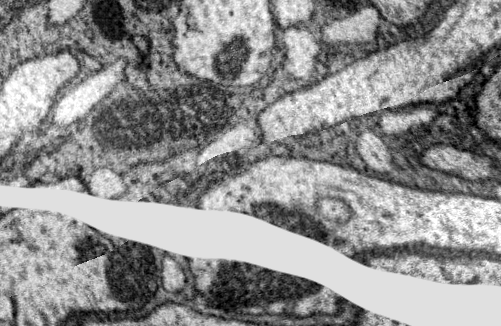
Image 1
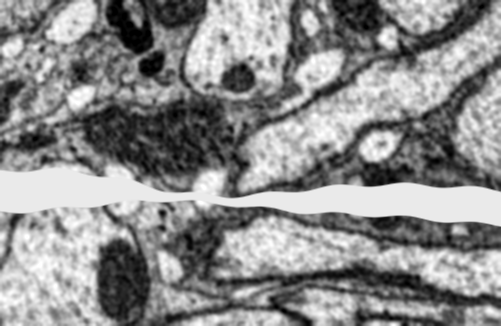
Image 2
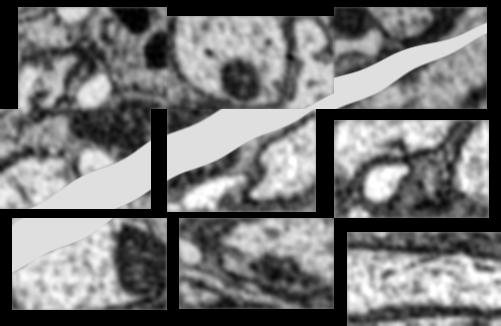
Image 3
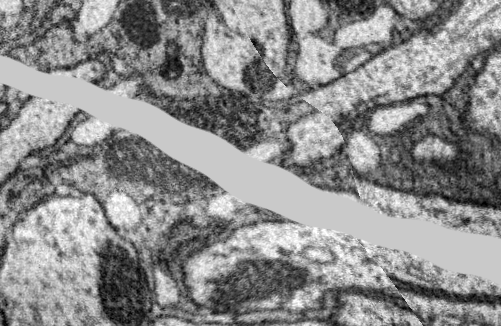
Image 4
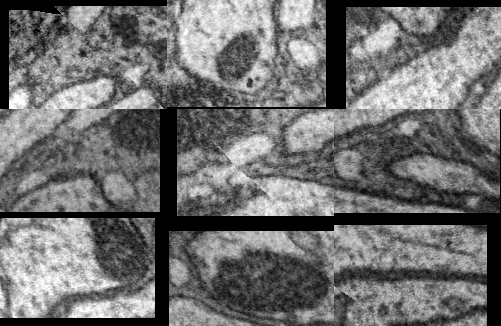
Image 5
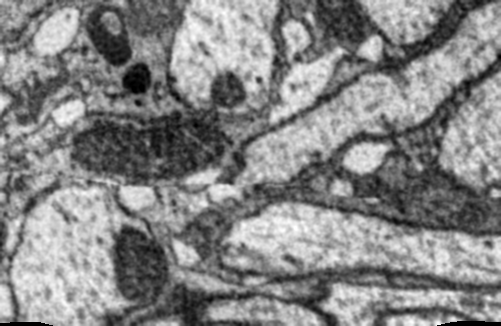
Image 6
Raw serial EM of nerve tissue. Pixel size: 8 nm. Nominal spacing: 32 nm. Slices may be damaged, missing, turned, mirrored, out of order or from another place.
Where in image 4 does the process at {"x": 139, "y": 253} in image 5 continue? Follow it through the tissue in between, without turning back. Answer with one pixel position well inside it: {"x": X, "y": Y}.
{"x": 65, "y": 270}

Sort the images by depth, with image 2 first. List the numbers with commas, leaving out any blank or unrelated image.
2, 6, 3, 4, 1, 5

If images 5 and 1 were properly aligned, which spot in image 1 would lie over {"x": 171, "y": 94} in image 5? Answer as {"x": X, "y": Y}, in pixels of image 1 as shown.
{"x": 174, "y": 93}

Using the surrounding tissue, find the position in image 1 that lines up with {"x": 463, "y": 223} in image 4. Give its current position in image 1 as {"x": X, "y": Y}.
{"x": 496, "y": 221}

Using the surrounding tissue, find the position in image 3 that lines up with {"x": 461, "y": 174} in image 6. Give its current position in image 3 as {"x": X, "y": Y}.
{"x": 470, "y": 196}

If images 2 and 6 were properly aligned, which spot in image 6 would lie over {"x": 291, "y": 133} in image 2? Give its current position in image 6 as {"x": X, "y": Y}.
{"x": 278, "y": 143}

